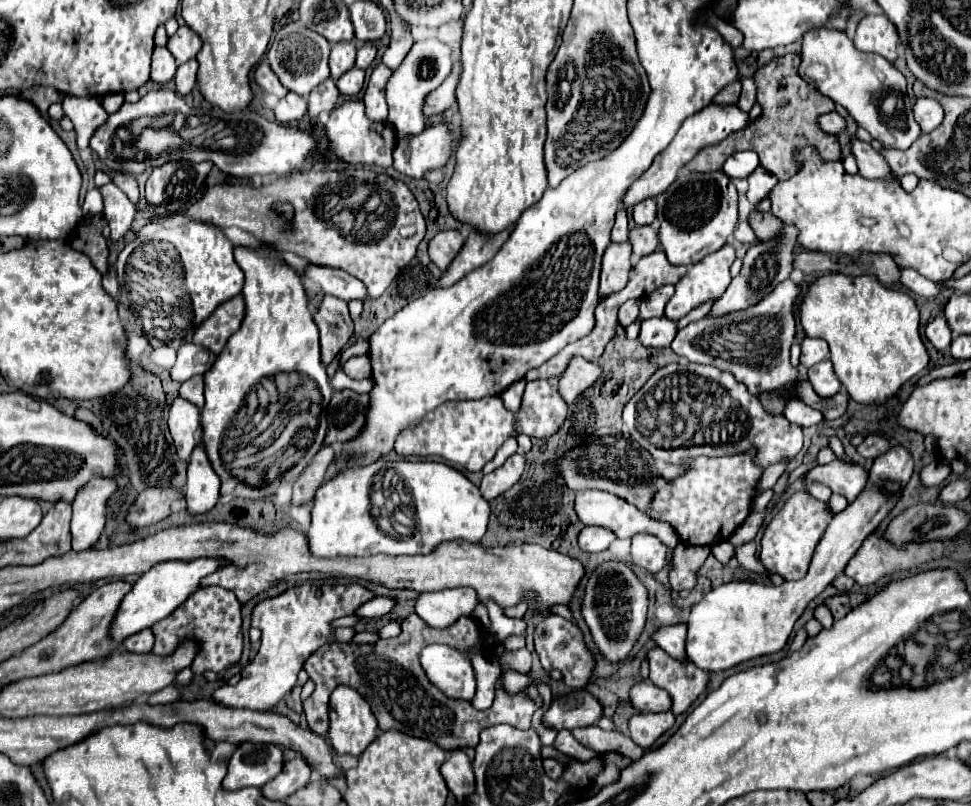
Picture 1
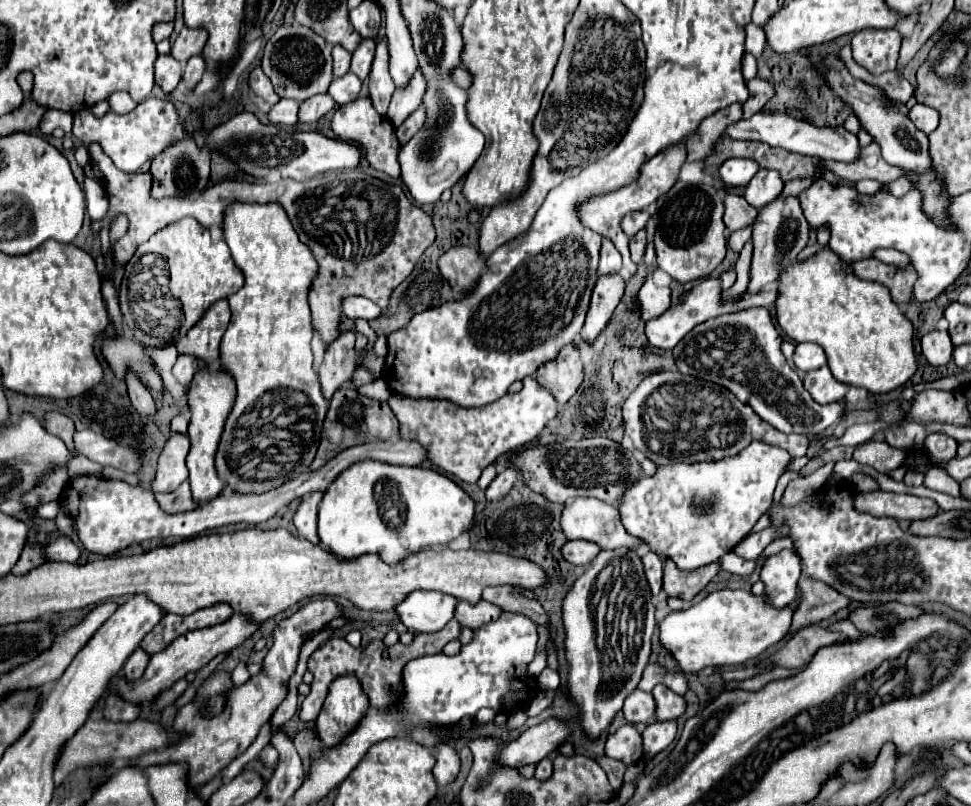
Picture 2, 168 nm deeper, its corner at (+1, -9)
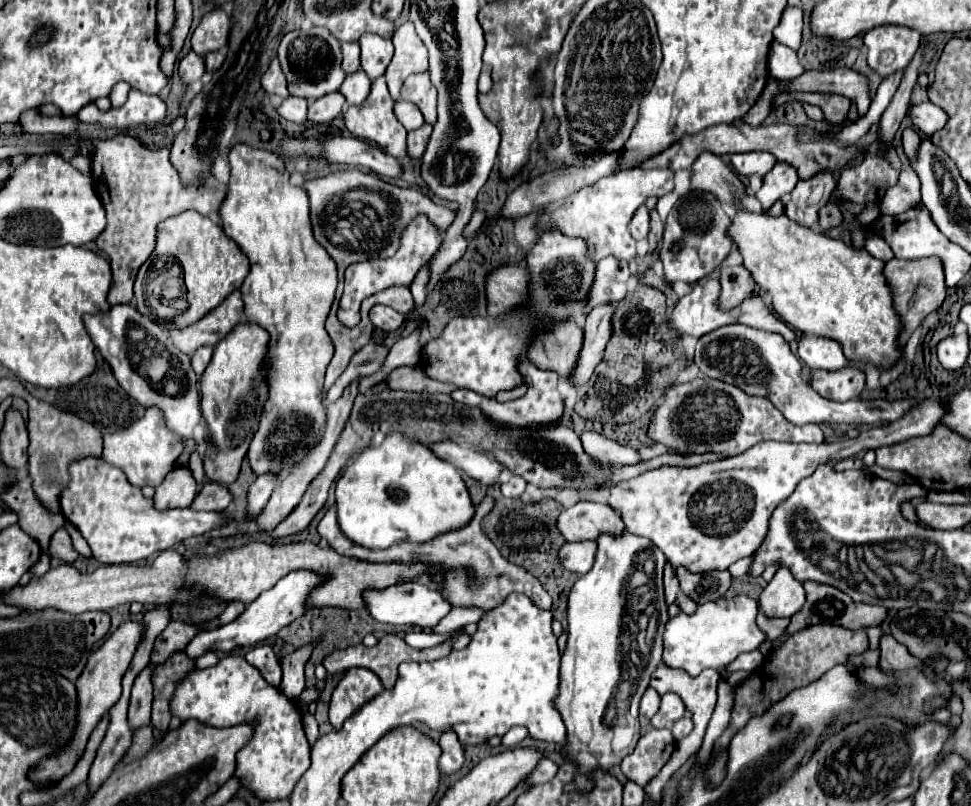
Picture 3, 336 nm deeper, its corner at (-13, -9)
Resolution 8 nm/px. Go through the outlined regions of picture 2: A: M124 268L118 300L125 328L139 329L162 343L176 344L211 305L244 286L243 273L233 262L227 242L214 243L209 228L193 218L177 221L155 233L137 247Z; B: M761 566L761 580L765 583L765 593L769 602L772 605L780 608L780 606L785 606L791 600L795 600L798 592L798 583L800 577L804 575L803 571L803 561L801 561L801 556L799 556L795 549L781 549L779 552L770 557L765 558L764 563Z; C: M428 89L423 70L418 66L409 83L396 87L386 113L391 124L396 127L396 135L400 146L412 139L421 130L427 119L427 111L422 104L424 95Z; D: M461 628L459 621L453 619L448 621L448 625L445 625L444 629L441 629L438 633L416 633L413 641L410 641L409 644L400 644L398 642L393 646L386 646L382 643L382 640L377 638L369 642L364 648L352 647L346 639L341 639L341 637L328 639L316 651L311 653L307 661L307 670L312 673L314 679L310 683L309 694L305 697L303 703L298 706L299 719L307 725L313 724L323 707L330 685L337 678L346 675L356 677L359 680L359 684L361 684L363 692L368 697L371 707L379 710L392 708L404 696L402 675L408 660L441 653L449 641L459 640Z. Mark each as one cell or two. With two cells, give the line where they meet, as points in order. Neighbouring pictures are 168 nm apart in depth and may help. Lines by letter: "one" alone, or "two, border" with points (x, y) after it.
A: one
B: one
C: two, border (422, 104), (409, 116), (396, 128)
D: one

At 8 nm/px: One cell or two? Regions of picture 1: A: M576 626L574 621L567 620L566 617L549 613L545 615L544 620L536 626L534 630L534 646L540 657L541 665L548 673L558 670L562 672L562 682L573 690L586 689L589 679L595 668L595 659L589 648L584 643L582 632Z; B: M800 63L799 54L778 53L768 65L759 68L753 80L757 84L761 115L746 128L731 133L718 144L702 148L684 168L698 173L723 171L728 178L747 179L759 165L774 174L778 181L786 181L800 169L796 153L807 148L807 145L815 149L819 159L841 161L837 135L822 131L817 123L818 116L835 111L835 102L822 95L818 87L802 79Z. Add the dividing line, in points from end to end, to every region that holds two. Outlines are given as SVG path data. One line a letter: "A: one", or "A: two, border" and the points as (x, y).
A: one
B: two, border (759, 164), (755, 153), (746, 149), (731, 154), (724, 161), (721, 170)

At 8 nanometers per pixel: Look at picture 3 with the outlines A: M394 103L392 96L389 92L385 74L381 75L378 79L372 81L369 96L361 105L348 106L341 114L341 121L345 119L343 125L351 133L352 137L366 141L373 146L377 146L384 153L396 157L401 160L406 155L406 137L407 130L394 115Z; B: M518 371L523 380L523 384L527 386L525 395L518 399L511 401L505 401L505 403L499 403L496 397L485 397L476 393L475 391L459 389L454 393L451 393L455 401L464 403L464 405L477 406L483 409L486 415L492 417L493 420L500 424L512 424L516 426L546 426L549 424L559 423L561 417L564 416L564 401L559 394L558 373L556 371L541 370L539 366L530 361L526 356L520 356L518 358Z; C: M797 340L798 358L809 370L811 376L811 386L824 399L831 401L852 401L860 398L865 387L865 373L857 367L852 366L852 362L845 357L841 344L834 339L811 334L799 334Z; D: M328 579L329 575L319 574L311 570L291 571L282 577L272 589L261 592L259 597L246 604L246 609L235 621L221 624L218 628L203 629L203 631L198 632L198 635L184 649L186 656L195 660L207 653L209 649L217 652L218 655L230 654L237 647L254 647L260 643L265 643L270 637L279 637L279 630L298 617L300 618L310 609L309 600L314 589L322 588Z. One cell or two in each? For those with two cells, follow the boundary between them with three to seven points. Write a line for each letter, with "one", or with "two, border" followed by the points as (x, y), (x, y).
A: one
B: one
C: two, border (850, 365), (842, 366), (835, 370), (822, 368), (809, 370)
D: one

